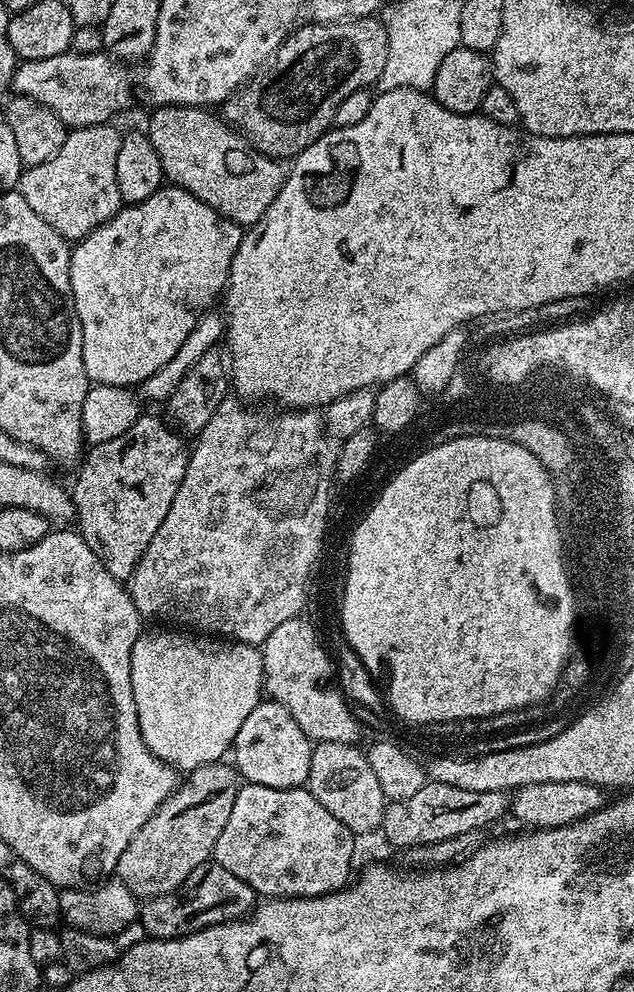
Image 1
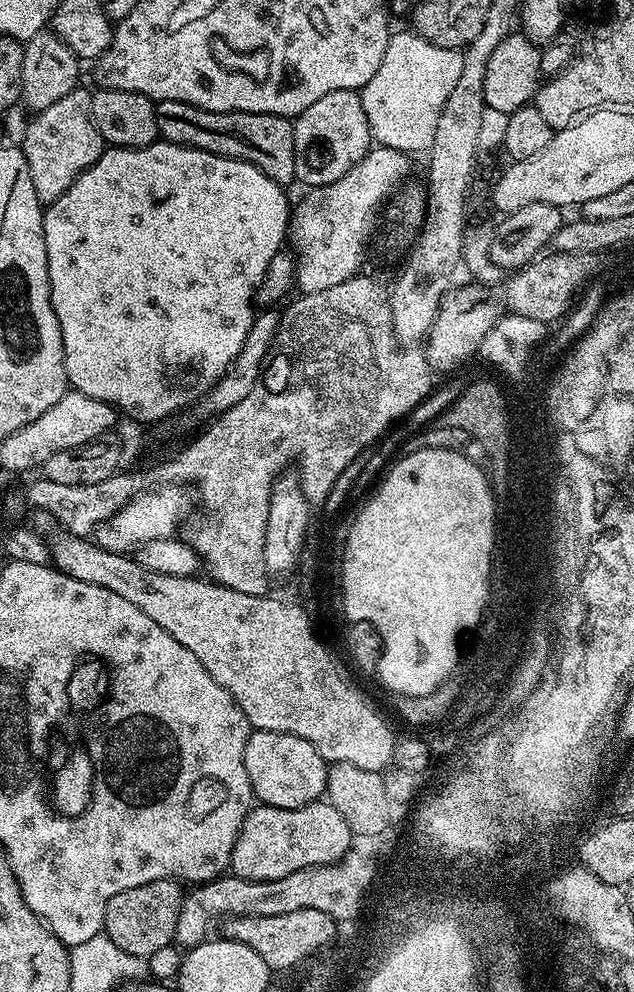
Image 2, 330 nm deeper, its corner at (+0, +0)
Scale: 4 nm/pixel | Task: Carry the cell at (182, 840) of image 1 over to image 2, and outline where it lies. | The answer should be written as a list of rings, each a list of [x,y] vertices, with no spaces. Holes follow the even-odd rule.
[[[155,880],[146,882],[146,886],[134,886],[134,890],[122,890],[122,894],[114,894],[114,898],[106,902],[103,935],[109,936],[114,946],[118,946],[118,950],[126,950],[126,954],[147,958],[154,954],[154,950],[162,950],[162,946],[175,941],[178,914],[182,910],[185,895],[185,889],[175,880]]]

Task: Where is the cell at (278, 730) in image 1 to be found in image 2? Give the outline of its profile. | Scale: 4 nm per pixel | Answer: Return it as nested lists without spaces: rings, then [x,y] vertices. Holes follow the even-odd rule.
[[[270,730],[249,731],[244,761],[253,797],[260,804],[275,808],[301,808],[317,803],[328,787],[329,765],[322,754],[318,754],[318,750],[314,750],[306,738],[298,738],[294,734]]]

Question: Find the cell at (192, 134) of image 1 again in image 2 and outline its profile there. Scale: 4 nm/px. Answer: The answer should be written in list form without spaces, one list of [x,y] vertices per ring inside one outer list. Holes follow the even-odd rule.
[[[161,100],[156,104],[156,117],[160,136],[170,144],[184,144],[213,152],[219,156],[229,156],[235,160],[245,160],[274,182],[285,186],[295,181],[295,142],[293,121],[287,116],[258,114],[257,112],[215,112],[190,106],[186,102]]]

